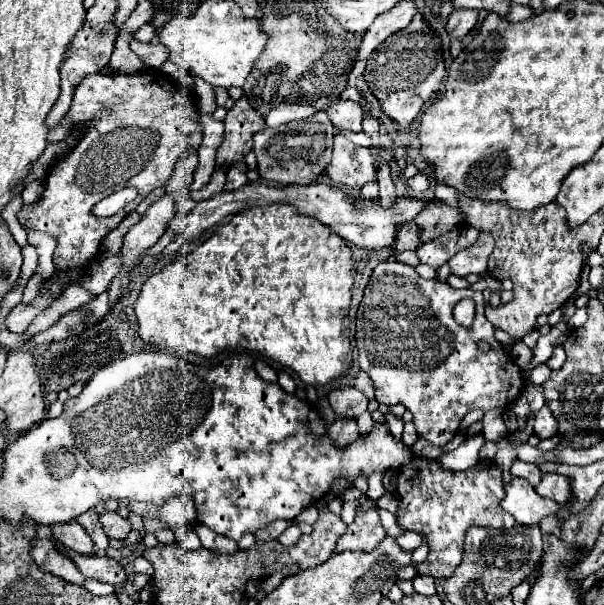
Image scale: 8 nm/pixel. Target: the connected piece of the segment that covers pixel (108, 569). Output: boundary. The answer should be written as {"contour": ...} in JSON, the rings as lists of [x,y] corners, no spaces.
{"contour":[[[57,543],[57,547],[63,553],[67,553],[75,561],[75,565],[79,567],[79,571],[83,575],[87,575],[89,579],[97,579],[97,581],[109,583],[113,587],[123,585],[125,579],[127,579],[125,571],[119,569],[121,565],[115,559],[109,559],[107,555],[103,555],[103,557],[99,557],[99,555],[77,555],[73,551],[65,551],[65,547],[61,547],[59,543]]]}

